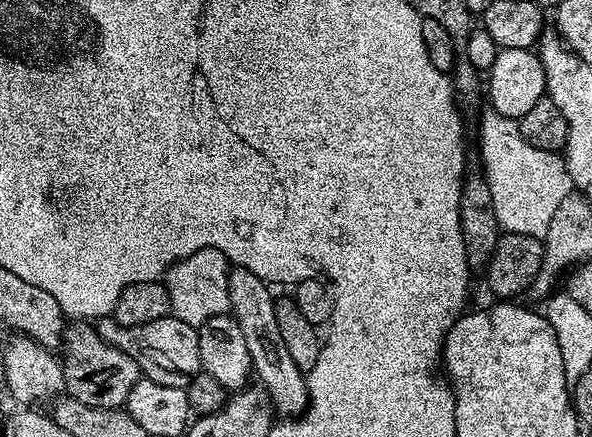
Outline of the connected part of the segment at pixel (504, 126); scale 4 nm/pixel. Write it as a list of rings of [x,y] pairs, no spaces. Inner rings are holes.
[[[487,111],[479,125],[479,153],[491,186],[491,206],[506,232],[540,239],[549,231],[549,223],[565,195],[573,192],[567,162],[559,153],[535,149],[519,134],[518,120]]]

